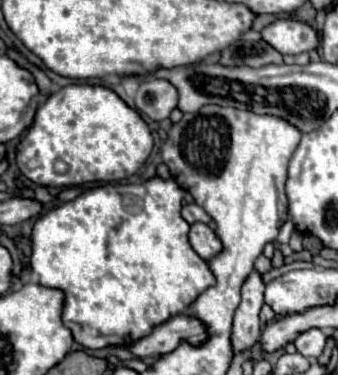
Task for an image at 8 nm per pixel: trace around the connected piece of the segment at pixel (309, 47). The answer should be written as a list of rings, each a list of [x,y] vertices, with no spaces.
[[[278,19],[262,31],[266,43],[270,43],[282,55],[298,55],[318,49],[320,37],[318,33],[300,21],[294,19]]]

